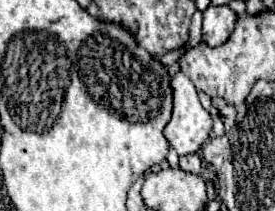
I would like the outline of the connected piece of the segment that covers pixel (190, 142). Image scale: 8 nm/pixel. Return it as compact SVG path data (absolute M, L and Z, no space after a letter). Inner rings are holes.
M176 71L170 79L172 87L172 119L164 127L164 137L178 151L178 155L196 153L212 131L212 117L200 105L194 83Z

